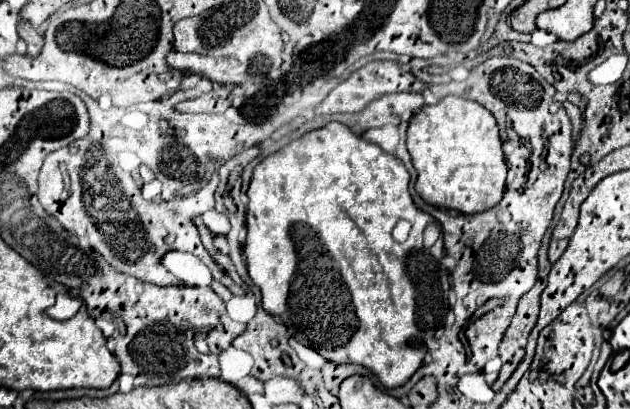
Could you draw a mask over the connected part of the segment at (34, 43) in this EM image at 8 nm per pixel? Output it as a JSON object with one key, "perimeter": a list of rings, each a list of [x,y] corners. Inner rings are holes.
{"perimeter":[[[19,24],[19,36],[27,42],[27,54],[29,56],[37,56],[39,52],[41,52],[41,48],[43,48],[43,36],[35,30],[35,28],[31,28],[29,24]]]}

